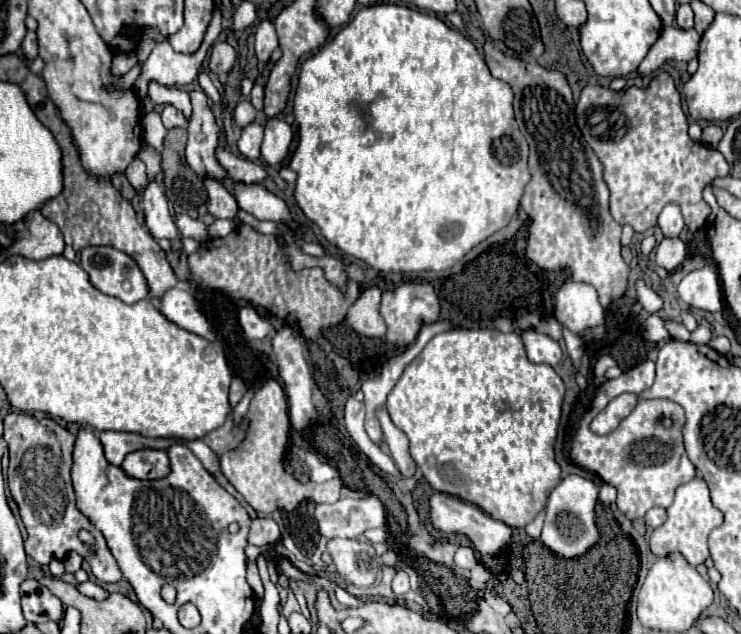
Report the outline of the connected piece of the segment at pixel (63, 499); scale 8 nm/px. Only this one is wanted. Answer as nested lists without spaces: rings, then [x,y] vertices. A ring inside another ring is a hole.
[[[7,414],[3,420],[5,442],[9,446],[9,492],[19,506],[21,520],[27,528],[25,552],[39,564],[49,564],[53,558],[63,560],[69,552],[77,552],[89,562],[93,574],[101,582],[119,582],[121,570],[109,552],[105,538],[77,510],[71,486],[71,448],[75,436],[51,418],[37,420],[29,414]],[[79,530],[89,530],[95,538],[93,548],[79,540]]]

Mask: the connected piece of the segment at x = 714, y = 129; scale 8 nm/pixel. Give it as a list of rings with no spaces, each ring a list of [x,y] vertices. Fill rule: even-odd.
[[[709,124],[707,128],[703,128],[703,144],[709,148],[715,148],[723,138],[723,130],[715,124]]]

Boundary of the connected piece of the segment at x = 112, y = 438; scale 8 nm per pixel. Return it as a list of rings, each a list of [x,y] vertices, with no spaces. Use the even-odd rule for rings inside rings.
[[[101,432],[99,440],[105,450],[105,458],[109,460],[109,464],[115,464],[115,466],[121,466],[125,454],[149,444],[147,438],[131,432]]]

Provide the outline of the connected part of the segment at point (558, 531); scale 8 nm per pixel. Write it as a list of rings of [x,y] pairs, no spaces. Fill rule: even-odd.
[[[569,474],[565,476],[549,494],[547,502],[547,514],[545,514],[545,524],[543,524],[543,534],[541,542],[555,552],[561,558],[577,558],[583,556],[587,550],[591,550],[597,540],[599,540],[599,528],[597,528],[597,492],[599,486],[579,474]]]

